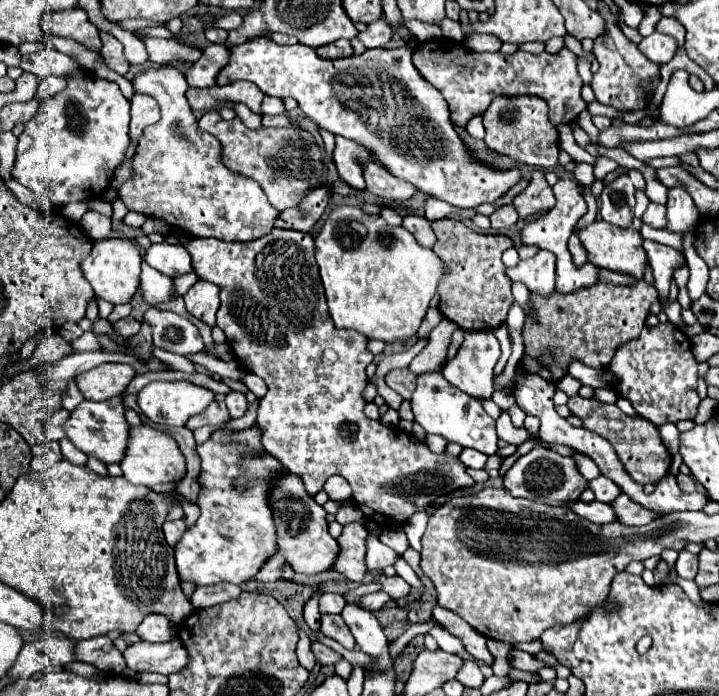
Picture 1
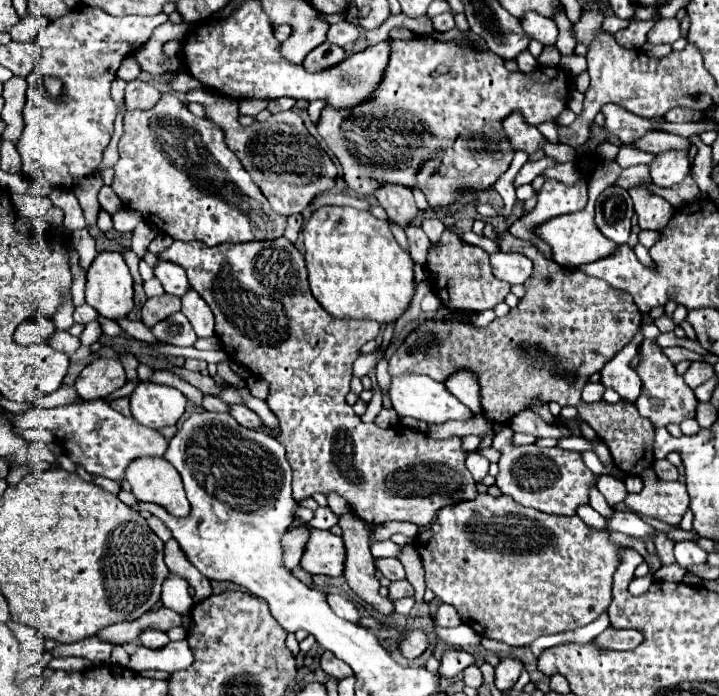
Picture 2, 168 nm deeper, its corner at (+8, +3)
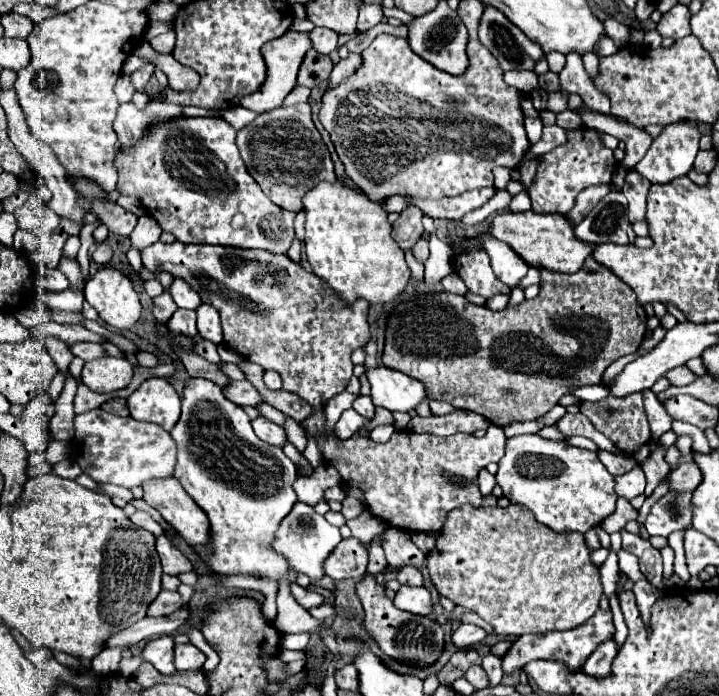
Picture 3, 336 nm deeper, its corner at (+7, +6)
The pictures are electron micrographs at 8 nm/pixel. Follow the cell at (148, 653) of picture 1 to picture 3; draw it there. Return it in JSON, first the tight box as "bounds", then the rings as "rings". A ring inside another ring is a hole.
{"bounds":[175,643,205,671],"rings":[[[183,643],[175,645],[175,667],[177,671],[199,671],[205,663],[203,651],[199,651],[193,643]]]}

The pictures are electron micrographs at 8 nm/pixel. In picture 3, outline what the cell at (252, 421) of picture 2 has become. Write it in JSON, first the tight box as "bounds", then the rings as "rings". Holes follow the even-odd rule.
{"bounds":[251,417,287,447],"rings":[[[257,417],[251,421],[255,433],[259,439],[271,443],[271,445],[277,445],[277,447],[283,447],[283,443],[287,441],[287,435],[285,435],[285,429],[281,425],[275,425],[273,421],[265,419],[265,417]]]}

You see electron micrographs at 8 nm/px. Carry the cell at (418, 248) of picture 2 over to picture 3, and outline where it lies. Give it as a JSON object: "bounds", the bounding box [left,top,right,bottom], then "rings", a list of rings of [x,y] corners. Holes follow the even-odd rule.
{"bounds":[413,237,429,263],"rings":[[[421,237],[421,239],[415,243],[415,247],[413,247],[413,255],[415,255],[415,259],[421,261],[421,263],[427,261],[427,257],[429,257],[429,241],[427,241],[425,237]]]}

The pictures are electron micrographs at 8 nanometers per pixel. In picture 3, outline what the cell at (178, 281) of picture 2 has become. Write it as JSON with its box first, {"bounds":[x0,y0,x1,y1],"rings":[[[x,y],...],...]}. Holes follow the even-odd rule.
{"bounds":[167,279,201,309],"rings":[[[173,279],[171,287],[167,291],[171,293],[171,297],[177,303],[177,307],[197,309],[201,305],[201,297],[185,283],[185,279]]]}

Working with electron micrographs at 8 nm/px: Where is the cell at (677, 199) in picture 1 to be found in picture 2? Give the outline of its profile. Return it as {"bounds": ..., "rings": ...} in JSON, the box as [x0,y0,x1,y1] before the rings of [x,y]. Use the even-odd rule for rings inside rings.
{"bounds":[648,150,690,188],"rings":[[[666,150],[656,154],[656,158],[648,164],[650,180],[656,186],[670,188],[676,182],[682,182],[690,170],[690,160],[686,150]]]}

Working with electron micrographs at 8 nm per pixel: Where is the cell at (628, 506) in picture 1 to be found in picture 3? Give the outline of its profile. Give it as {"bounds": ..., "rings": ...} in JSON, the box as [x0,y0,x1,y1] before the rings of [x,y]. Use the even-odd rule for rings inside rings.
{"bounds":[665,461,701,493],"rings":[[[683,461],[679,467],[669,471],[665,481],[669,485],[669,491],[689,493],[689,491],[695,491],[697,485],[701,483],[701,471],[693,461]]]}

